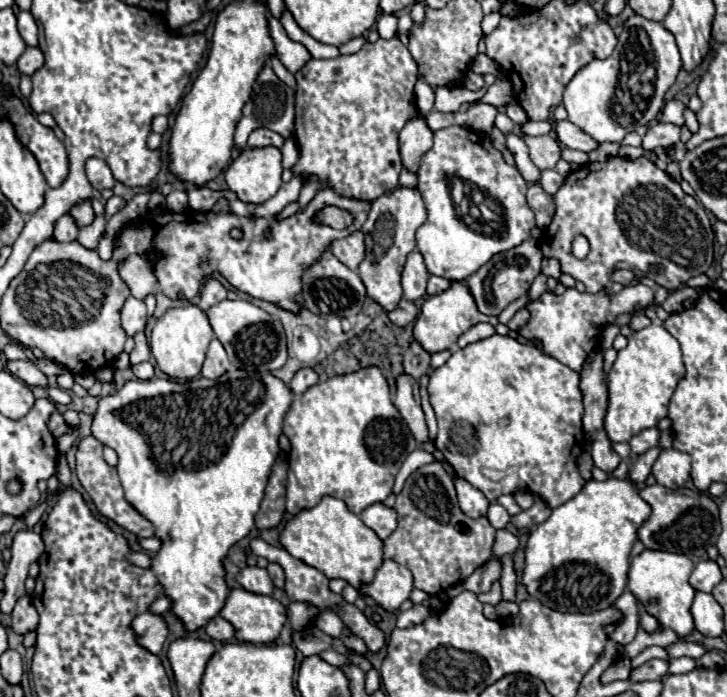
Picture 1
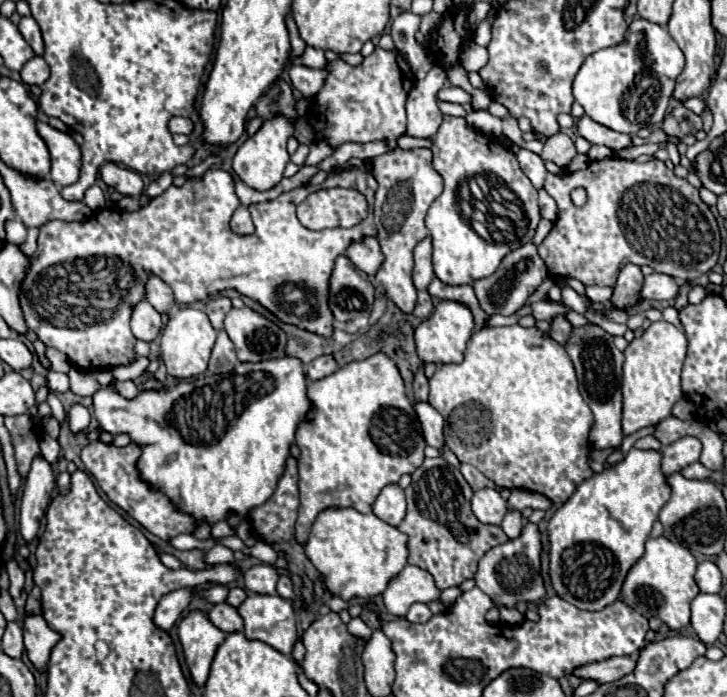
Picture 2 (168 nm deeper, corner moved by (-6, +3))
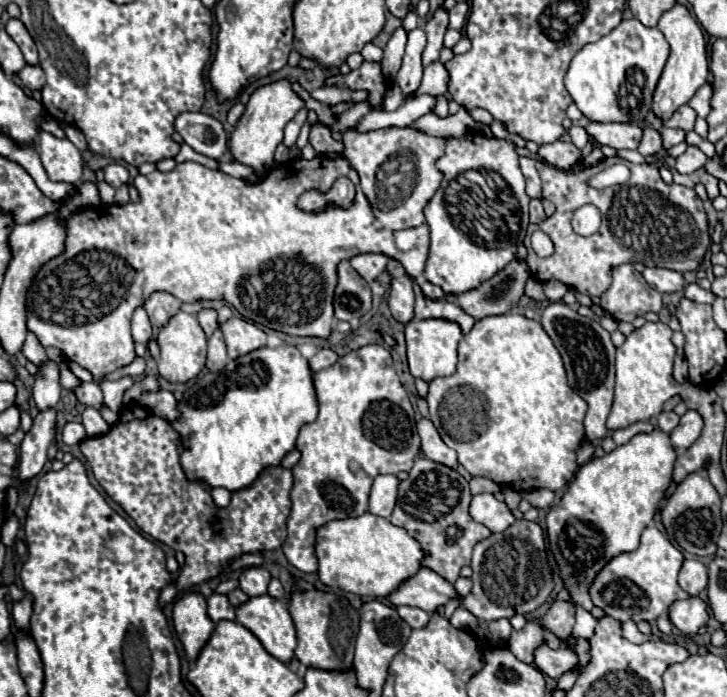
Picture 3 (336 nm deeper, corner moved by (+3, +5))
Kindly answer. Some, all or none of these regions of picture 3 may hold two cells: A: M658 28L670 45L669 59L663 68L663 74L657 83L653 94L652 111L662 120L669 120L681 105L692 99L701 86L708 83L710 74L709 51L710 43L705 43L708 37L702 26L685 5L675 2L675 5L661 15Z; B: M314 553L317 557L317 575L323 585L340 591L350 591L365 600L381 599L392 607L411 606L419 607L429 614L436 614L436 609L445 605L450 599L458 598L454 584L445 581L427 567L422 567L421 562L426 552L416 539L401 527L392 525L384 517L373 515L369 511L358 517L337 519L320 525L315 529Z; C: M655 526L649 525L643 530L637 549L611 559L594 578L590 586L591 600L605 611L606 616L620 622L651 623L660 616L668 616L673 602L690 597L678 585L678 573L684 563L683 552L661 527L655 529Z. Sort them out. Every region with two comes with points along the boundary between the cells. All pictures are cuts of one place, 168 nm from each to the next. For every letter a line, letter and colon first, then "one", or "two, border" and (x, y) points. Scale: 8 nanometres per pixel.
A: one
B: two, border (421, 567), (405, 578), (383, 599)
C: one

